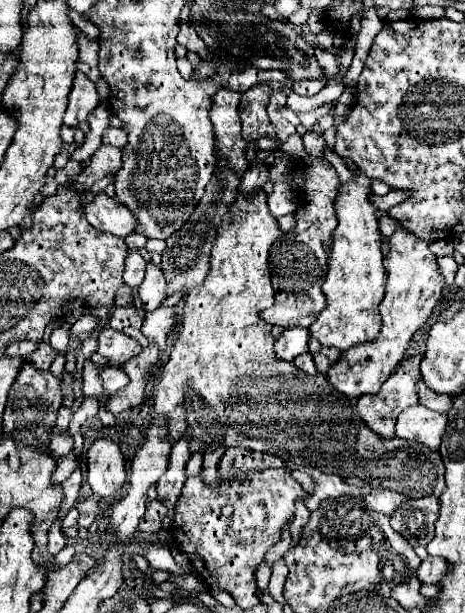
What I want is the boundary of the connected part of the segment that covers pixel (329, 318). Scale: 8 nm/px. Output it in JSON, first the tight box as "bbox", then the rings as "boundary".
{"bbox":[310,173,386,351],"boundary":[[[354,173],[354,179],[338,185],[338,195],[334,201],[336,207],[336,217],[338,217],[338,227],[332,231],[332,243],[326,249],[328,251],[328,275],[322,285],[322,291],[326,295],[326,307],[318,315],[318,319],[310,325],[312,337],[316,337],[324,347],[336,347],[338,351],[346,351],[358,343],[366,343],[370,339],[378,337],[380,331],[380,311],[378,303],[382,301],[384,287],[386,287],[386,271],[382,265],[382,235],[378,231],[378,219],[376,219],[376,209],[370,201],[372,195],[372,179],[366,177],[364,173]]]}

